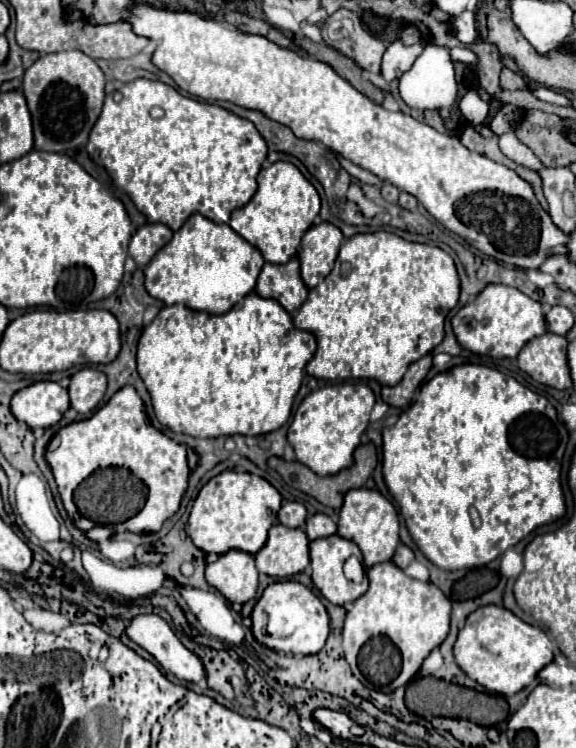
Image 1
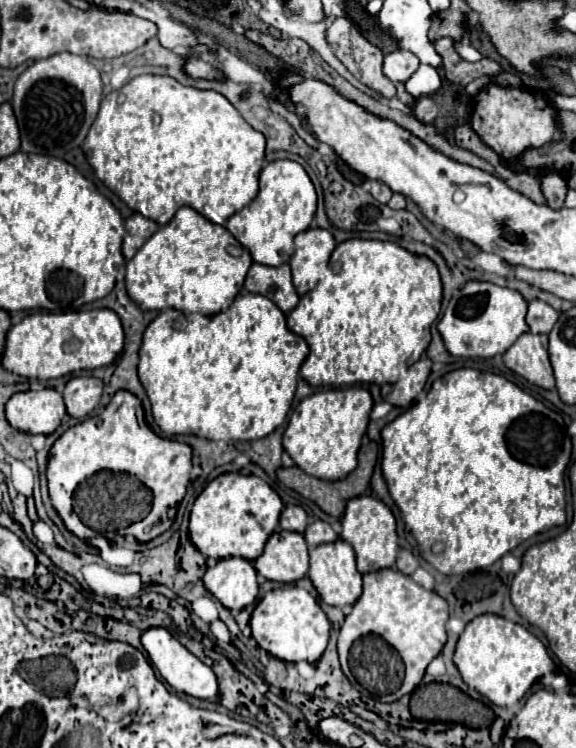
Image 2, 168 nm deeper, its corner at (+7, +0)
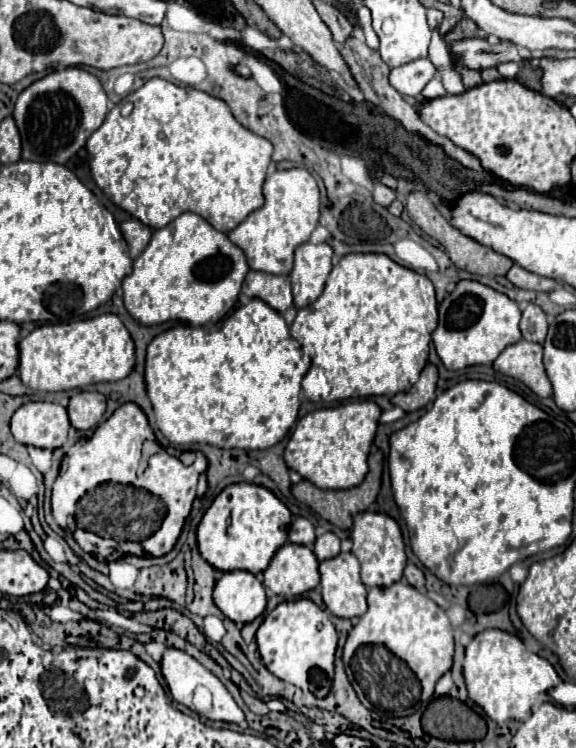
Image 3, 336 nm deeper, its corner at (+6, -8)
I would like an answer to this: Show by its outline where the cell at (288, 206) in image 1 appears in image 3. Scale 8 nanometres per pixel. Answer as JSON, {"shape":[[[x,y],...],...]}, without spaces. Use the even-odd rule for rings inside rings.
{"shape":[[[285,169],[275,171],[265,179],[263,185],[265,205],[255,209],[245,221],[241,221],[231,233],[229,239],[243,249],[247,263],[255,271],[287,275],[293,269],[295,247],[307,243],[320,217],[320,193],[313,175],[303,169]]]}

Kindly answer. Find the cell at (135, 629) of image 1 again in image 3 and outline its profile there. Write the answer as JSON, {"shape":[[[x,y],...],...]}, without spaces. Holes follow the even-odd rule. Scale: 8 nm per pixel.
{"shape":[[[167,647],[163,653],[163,659],[161,659],[161,671],[163,671],[169,691],[177,703],[181,703],[181,705],[189,707],[191,711],[195,711],[197,715],[203,715],[213,721],[227,721],[227,723],[245,725],[245,715],[239,709],[239,705],[235,703],[235,699],[231,697],[231,693],[225,689],[225,685],[211,671],[207,671],[197,659],[187,655],[185,651],[175,649],[175,647]]]}

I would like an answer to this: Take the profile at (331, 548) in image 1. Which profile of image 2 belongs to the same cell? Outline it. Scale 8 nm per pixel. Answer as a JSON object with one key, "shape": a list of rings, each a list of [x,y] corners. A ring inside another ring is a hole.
{"shape":[[[342,539],[334,541],[334,543],[318,545],[318,547],[312,549],[308,577],[312,579],[320,599],[324,603],[328,603],[328,605],[334,605],[334,607],[354,605],[358,601],[358,597],[362,595],[362,575],[358,573],[356,567],[354,549],[346,541],[342,541]]]}

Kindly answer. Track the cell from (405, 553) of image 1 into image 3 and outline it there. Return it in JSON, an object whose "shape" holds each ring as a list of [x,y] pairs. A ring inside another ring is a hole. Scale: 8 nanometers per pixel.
{"shape":[[[405,565],[405,571],[403,571],[403,579],[409,583],[409,585],[413,585],[415,589],[423,589],[423,585],[425,585],[425,577],[423,577],[423,571],[419,569],[419,567],[415,567],[415,565]]]}

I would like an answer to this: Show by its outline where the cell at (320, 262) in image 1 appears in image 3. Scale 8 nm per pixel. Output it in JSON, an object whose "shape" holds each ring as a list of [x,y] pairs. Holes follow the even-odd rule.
{"shape":[[[303,243],[295,249],[295,267],[291,271],[293,303],[297,309],[313,303],[327,281],[331,271],[333,249],[327,243]]]}

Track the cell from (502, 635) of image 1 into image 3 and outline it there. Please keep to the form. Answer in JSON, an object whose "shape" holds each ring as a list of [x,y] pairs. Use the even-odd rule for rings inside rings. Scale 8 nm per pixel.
{"shape":[[[487,629],[471,639],[465,649],[463,677],[469,699],[475,701],[485,711],[485,715],[497,723],[527,717],[535,697],[559,683],[559,675],[547,659],[527,651],[517,635],[505,633],[501,629]]]}

